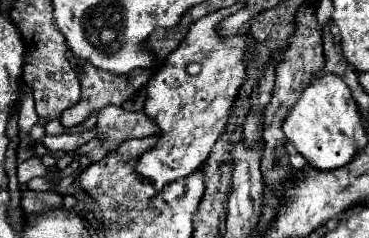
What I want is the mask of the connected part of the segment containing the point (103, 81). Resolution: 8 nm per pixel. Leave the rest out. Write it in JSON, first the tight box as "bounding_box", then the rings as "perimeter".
{"bounding_box":[61,63,153,127],"perimeter":[[[83,63],[83,67],[81,67],[81,99],[77,105],[73,105],[73,109],[65,109],[65,113],[61,113],[63,127],[75,127],[75,125],[83,123],[85,119],[89,119],[91,113],[99,113],[107,105],[121,107],[127,99],[131,99],[149,81],[151,75],[153,75],[151,69],[135,69],[133,73],[123,77],[123,75],[113,75],[109,71],[103,71],[93,65]]]}

